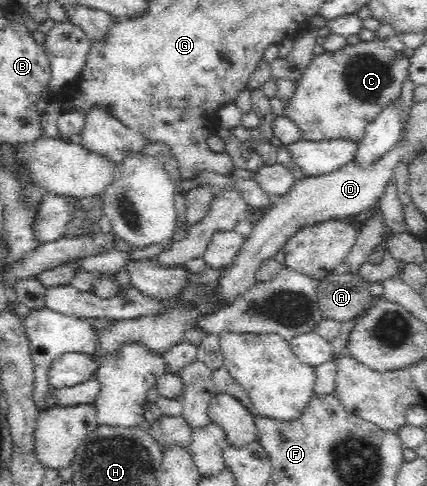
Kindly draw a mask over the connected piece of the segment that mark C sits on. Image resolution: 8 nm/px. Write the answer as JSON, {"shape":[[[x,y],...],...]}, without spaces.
{"shape":[[[379,39],[347,45],[336,52],[323,52],[313,58],[311,67],[295,84],[295,93],[285,117],[290,118],[304,133],[306,141],[329,141],[334,139],[361,140],[366,127],[401,92],[402,83],[409,76],[409,58],[401,52],[392,51]]]}

